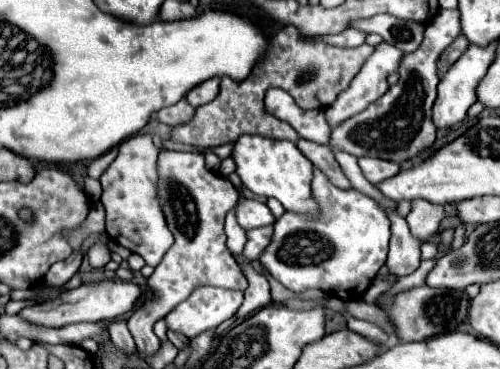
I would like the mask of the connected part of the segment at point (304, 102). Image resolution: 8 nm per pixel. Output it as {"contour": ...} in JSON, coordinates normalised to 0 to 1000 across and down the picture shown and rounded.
{"contour":[[[566,73],[554,95],[538,106],[534,144],[518,160],[498,209],[478,225],[470,225],[462,209],[442,209],[438,257],[422,279],[394,290],[382,328],[346,344],[342,382],[398,404],[438,398],[462,382],[470,388],[470,377],[482,366],[526,366],[538,377],[570,377],[594,388],[602,371],[594,366],[590,350],[568,328],[546,322],[530,301],[526,290],[530,247],[538,236],[562,236],[590,268],[590,279],[602,295],[634,295],[634,290],[646,295],[662,285],[686,241],[698,236],[702,214],[710,209],[710,198],[718,198],[718,187],[726,182],[726,171],[742,144],[746,144],[742,122],[722,122],[710,133],[678,133],[614,106],[590,73]]]}

